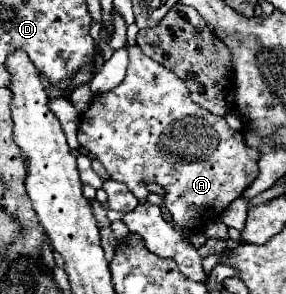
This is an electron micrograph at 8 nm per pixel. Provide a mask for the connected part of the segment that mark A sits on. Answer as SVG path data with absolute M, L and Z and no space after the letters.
M127 46L127 50L129 66L125 80L107 94L93 96L89 110L81 118L77 140L105 166L113 180L127 184L137 200L143 200L145 186L155 182L167 192L165 208L171 212L175 224L201 230L203 224L215 220L257 178L257 156L245 146L241 132L227 126L225 118L195 106L185 82L173 70L147 58L139 46Z

